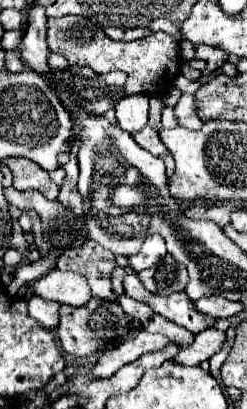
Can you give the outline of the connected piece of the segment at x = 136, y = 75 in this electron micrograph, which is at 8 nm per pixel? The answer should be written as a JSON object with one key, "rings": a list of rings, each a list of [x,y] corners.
{"rings":[[[62,16],[62,18],[48,18],[48,48],[50,52],[62,54],[66,60],[74,60],[74,66],[90,66],[98,74],[106,74],[110,70],[122,70],[128,74],[128,82],[124,92],[130,94],[158,94],[160,84],[166,82],[166,90],[172,86],[174,78],[180,74],[180,44],[164,34],[154,32],[148,38],[134,40],[134,42],[114,42],[110,40],[102,28],[82,16]]]}

